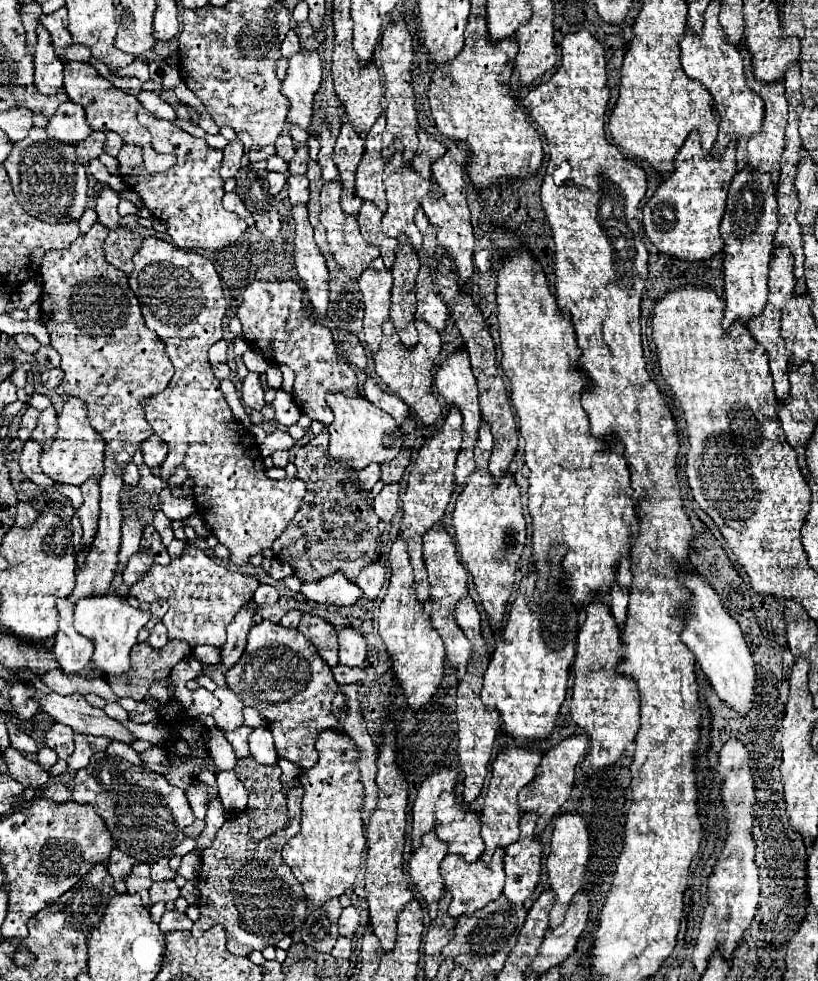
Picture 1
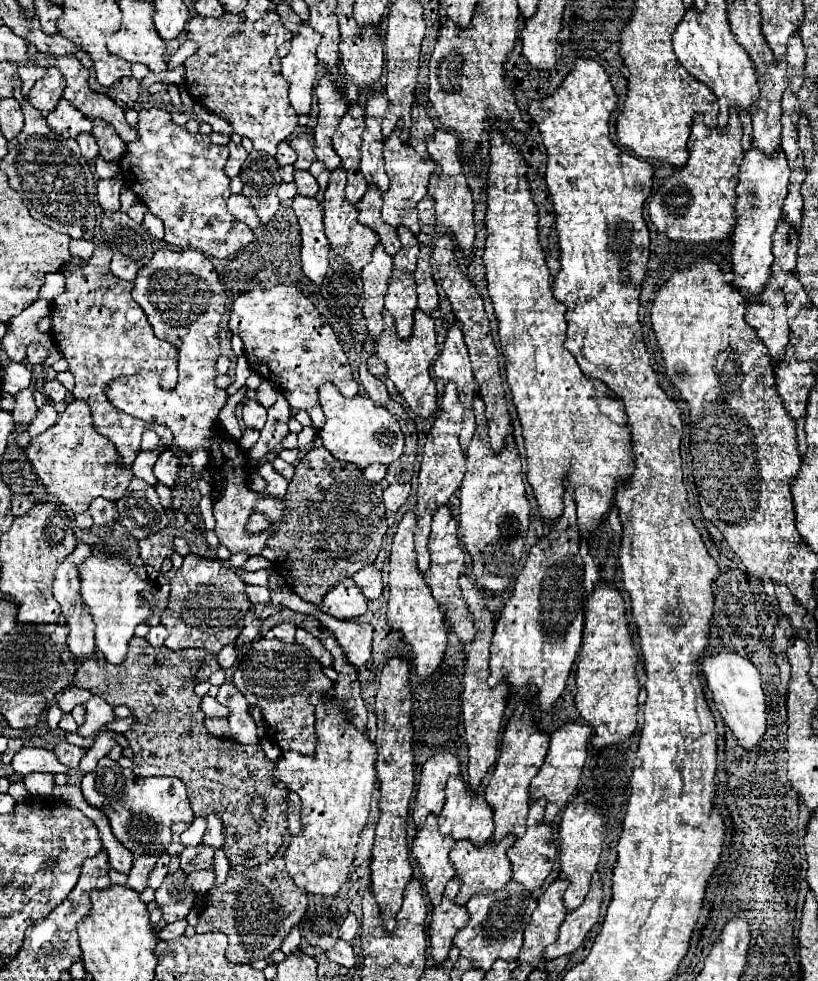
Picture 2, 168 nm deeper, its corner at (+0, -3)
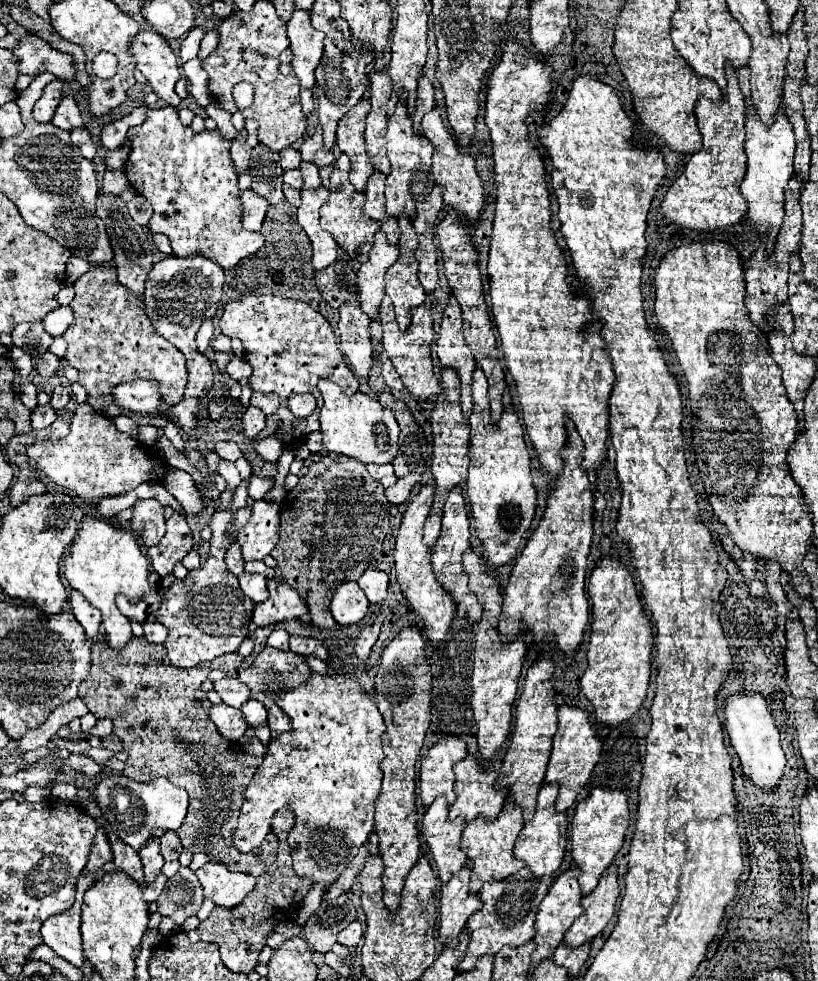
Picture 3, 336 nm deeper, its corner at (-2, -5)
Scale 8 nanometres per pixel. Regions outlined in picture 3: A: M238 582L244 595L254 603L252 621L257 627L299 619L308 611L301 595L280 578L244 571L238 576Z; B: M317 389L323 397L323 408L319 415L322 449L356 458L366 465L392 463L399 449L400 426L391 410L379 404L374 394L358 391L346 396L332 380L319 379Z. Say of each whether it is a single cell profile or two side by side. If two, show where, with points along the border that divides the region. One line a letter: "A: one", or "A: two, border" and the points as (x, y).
A: two, border (268, 578), (266, 580), (267, 597), (254, 604)
B: one

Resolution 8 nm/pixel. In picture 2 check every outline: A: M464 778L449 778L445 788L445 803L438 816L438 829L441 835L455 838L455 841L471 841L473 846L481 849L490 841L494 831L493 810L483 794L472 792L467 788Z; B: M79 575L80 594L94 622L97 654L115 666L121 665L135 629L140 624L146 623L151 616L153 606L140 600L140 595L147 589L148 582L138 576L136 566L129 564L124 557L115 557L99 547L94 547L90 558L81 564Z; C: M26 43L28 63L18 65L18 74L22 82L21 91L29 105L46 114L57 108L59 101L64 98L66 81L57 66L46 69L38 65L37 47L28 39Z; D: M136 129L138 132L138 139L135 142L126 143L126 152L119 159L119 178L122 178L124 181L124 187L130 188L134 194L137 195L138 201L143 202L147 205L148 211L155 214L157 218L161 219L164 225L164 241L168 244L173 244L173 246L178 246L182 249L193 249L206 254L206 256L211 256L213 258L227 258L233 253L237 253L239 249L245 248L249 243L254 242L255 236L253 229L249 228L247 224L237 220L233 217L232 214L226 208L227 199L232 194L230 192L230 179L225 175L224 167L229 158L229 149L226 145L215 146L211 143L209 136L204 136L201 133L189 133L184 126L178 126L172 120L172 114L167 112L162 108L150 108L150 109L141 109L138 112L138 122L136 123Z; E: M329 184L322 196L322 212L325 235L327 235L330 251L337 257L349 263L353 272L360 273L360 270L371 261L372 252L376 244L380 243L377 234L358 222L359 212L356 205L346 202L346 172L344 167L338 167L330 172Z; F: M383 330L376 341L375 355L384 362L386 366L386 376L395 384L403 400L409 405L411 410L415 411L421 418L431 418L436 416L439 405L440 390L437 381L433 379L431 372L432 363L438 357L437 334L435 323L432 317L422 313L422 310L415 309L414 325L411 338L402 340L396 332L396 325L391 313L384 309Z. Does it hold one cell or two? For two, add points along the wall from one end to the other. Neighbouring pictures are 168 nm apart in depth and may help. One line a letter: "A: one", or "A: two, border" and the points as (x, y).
A: one
B: one
C: two, border (46, 69), (30, 88), (27, 97)
D: one
E: one
F: one

